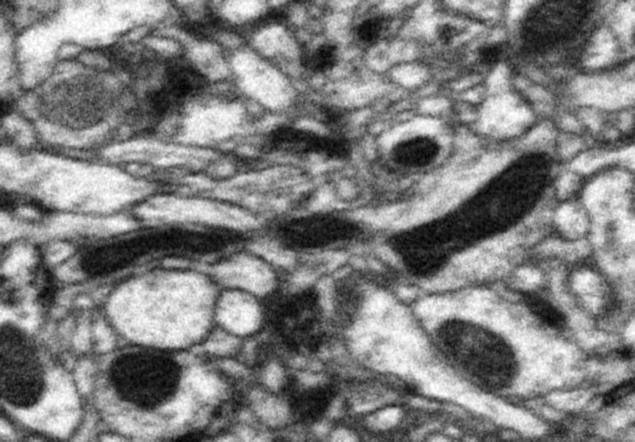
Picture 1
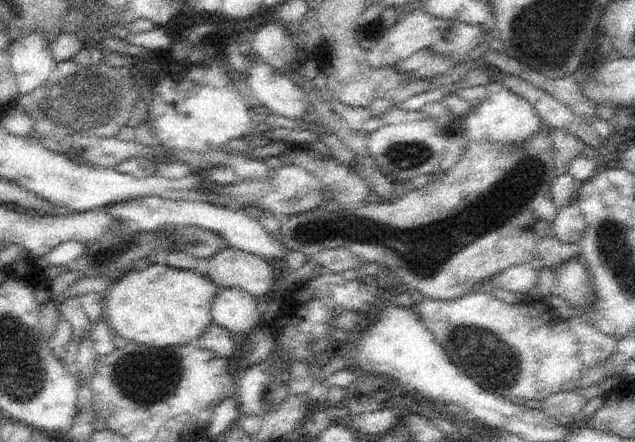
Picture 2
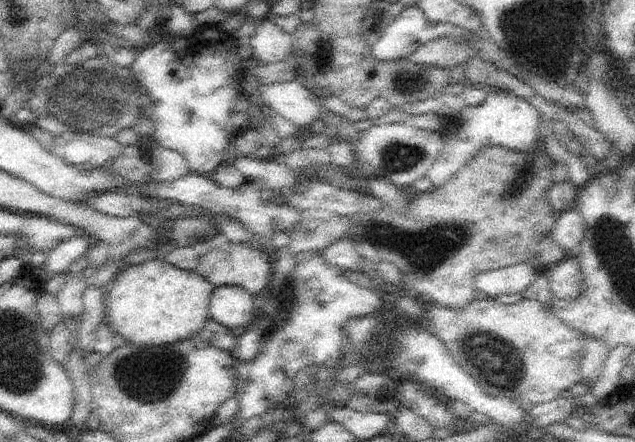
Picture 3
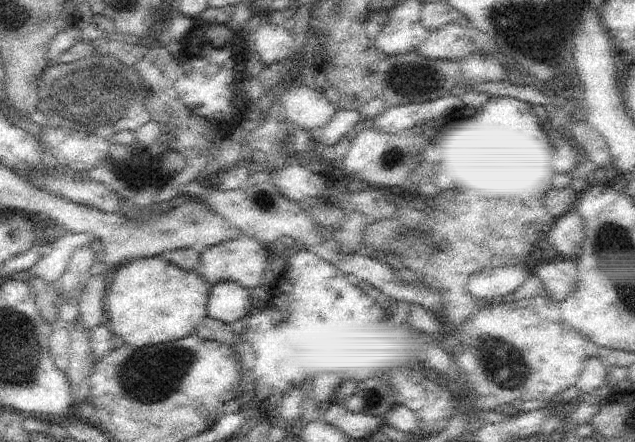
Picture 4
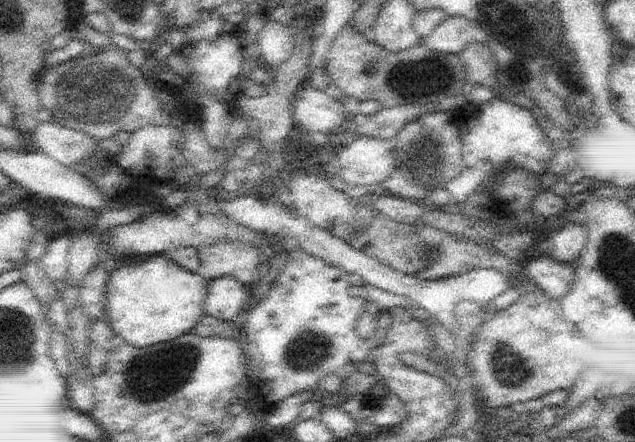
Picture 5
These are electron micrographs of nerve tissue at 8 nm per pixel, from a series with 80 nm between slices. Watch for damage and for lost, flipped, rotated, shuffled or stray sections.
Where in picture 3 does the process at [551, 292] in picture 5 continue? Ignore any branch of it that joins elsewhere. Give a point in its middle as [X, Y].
[566, 278]

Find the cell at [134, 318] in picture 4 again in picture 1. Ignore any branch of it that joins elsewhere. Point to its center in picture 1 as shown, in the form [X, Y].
[167, 311]

